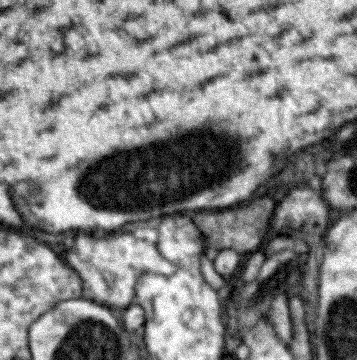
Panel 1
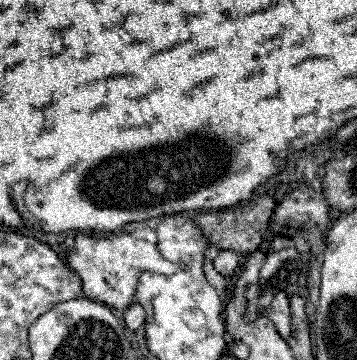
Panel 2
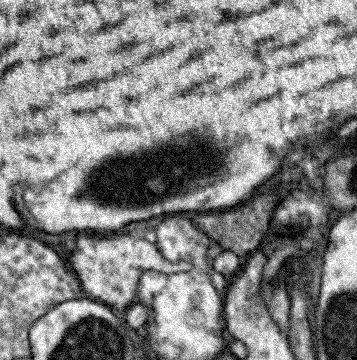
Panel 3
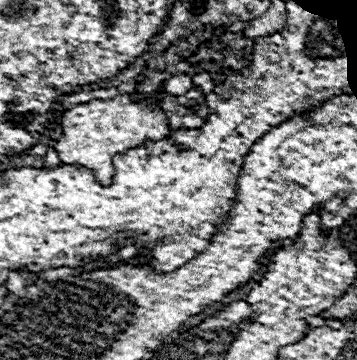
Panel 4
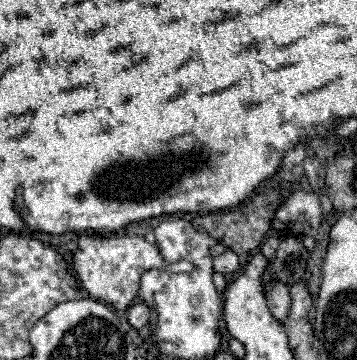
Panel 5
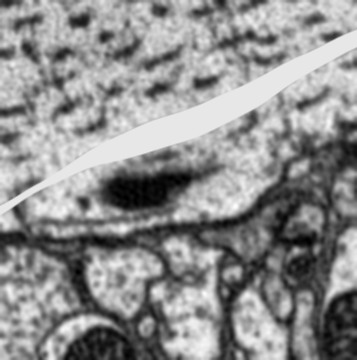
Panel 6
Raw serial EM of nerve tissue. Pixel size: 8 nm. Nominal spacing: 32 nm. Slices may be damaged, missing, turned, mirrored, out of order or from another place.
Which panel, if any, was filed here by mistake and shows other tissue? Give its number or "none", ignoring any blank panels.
4

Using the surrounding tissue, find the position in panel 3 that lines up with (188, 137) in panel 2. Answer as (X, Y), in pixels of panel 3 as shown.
(188, 137)

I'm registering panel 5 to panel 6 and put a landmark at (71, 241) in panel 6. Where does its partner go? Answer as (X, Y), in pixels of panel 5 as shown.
(67, 234)

